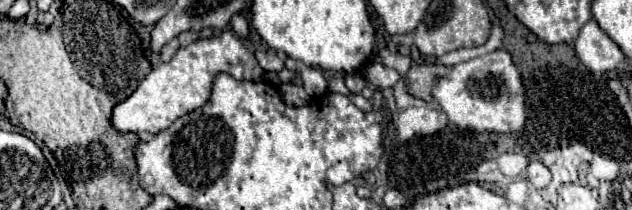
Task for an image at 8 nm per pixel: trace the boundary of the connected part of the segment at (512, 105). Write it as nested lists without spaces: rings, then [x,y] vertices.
[[[494,51],[490,55],[454,65],[452,71],[434,85],[432,95],[448,115],[450,123],[460,129],[478,133],[516,133],[526,121],[522,77],[508,51]]]

